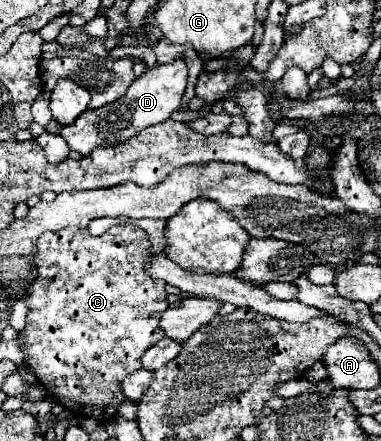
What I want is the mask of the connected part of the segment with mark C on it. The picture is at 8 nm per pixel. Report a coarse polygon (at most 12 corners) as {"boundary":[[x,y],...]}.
{"boundary":[[135,225],[37,239],[25,365],[113,419],[163,331]]}

